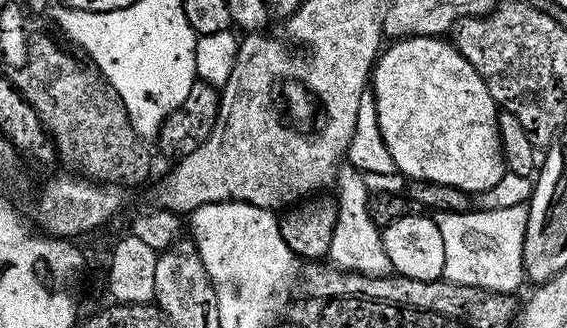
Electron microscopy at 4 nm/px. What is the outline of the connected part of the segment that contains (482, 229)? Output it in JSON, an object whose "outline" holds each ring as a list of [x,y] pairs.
{"outline":[[[522,203],[491,211],[467,209],[464,212],[437,212],[440,237],[444,237],[442,278],[485,291],[514,293],[524,283],[522,254],[524,233],[528,225],[526,209],[527,204]]]}

